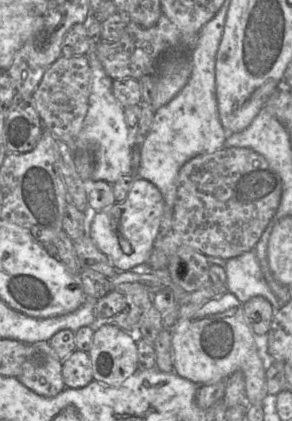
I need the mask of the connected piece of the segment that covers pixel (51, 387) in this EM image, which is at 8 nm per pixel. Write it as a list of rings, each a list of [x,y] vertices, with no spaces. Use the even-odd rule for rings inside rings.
[[[49,341],[28,344],[21,373],[17,379],[39,396],[54,398],[66,386],[62,376],[61,361],[49,345]]]

